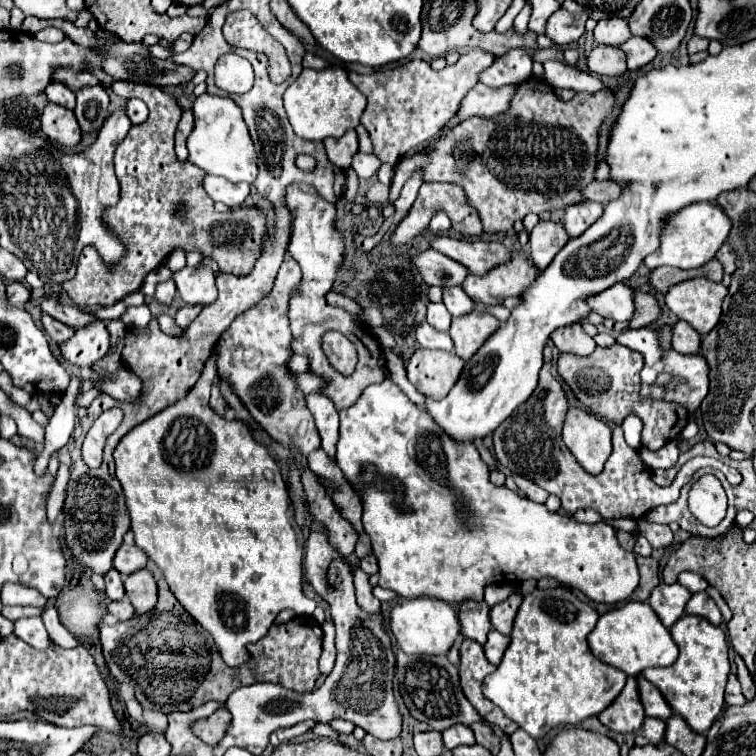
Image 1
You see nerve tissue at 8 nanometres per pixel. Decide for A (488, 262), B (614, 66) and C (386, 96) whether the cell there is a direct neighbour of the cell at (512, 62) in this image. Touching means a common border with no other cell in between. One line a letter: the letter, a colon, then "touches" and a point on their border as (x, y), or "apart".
A: apart
B: apart
C: touches (485, 69)

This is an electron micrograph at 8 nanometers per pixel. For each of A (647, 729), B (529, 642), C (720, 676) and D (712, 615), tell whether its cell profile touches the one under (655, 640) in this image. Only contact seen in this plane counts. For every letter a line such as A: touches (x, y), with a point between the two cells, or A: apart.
A: apart
B: touches (597, 657)
C: touches (665, 666)
D: apart

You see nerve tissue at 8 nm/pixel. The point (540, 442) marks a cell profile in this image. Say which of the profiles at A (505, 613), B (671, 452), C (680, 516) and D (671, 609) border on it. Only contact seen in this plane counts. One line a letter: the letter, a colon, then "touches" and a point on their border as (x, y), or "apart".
A: apart
B: touches (644, 461)
C: touches (680, 491)
D: apart

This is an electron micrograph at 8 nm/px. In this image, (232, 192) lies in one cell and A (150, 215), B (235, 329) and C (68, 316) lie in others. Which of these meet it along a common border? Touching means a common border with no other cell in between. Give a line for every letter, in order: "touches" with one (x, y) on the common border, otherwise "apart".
A: touches (205, 191)
B: apart
C: apart

